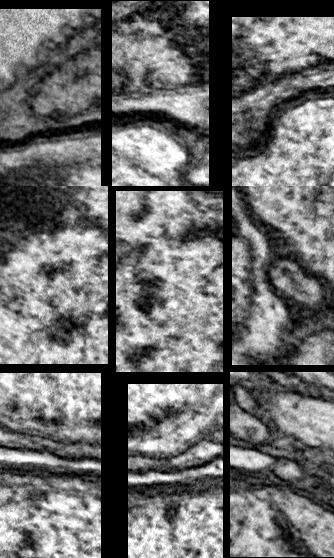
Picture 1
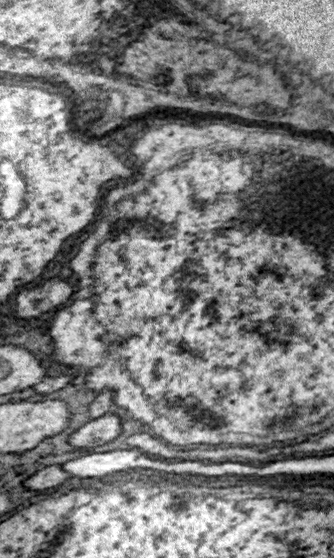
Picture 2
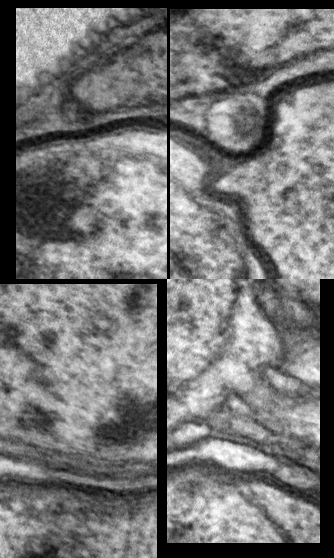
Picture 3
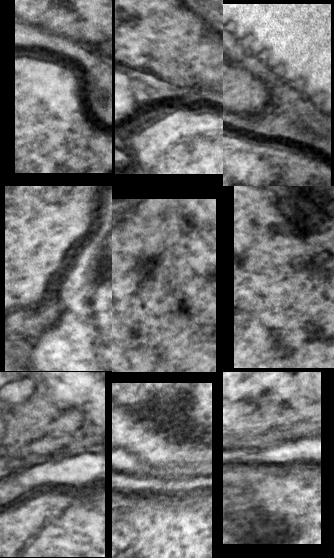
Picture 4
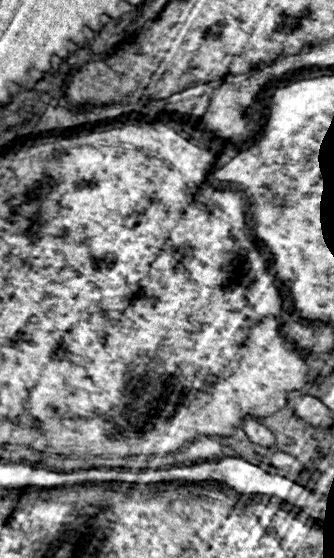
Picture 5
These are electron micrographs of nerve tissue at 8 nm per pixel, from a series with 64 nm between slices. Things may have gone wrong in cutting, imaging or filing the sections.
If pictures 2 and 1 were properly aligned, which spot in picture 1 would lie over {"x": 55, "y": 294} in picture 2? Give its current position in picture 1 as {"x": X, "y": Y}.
{"x": 287, "y": 287}

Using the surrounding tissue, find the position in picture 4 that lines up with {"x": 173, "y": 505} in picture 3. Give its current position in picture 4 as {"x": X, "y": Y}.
{"x": 135, "y": 527}

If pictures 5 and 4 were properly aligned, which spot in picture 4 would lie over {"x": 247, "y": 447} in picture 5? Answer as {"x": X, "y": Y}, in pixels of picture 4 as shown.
{"x": 76, "y": 442}

